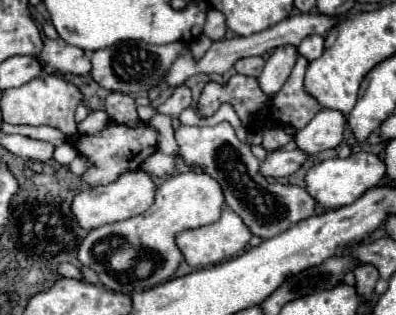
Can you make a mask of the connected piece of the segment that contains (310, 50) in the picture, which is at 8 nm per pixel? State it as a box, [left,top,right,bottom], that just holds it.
[299,35,325,61]

